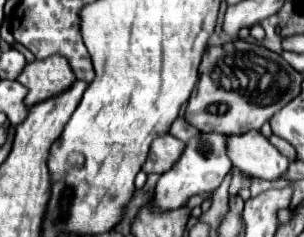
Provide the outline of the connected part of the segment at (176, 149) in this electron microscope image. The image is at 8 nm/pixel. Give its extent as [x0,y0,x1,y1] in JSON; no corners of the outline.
[142,134,186,174]

